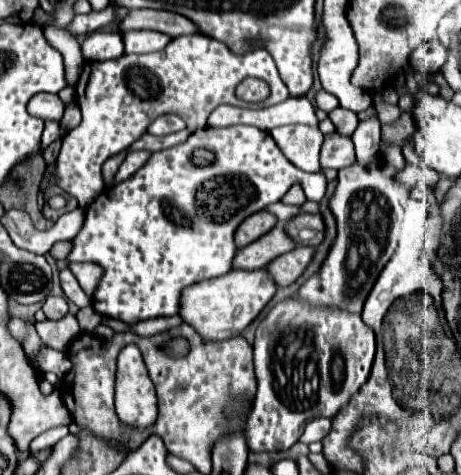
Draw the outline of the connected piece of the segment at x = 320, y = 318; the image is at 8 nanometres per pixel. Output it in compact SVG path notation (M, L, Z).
M288 298L284 302L278 302L270 314L260 322L258 330L256 330L256 342L254 342L254 366L256 366L256 380L258 380L258 392L254 396L254 404L252 404L252 412L248 418L248 426L246 426L246 442L250 446L252 452L284 452L288 448L292 448L298 438L304 432L306 422L314 420L314 418L334 418L350 400L352 396L368 382L370 370L372 370L372 360L374 360L374 350L376 350L376 342L374 342L374 332L362 322L360 316L356 314L348 314L342 310L312 310L302 302L296 302L296 298Z

